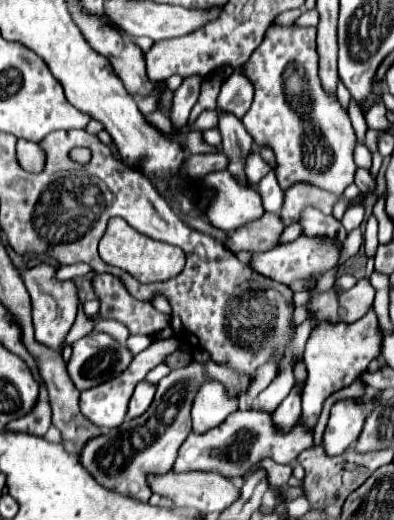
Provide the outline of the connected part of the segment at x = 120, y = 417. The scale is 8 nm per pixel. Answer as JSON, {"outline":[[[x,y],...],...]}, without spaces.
{"outline":[[[173,336],[171,340],[165,340],[165,342],[161,340],[161,344],[153,342],[147,350],[139,352],[139,354],[131,360],[131,364],[129,364],[117,378],[111,378],[111,380],[107,380],[107,382],[101,382],[101,384],[97,384],[97,386],[93,386],[93,388],[89,388],[89,390],[83,390],[83,392],[81,392],[81,412],[83,412],[83,416],[89,418],[89,420],[91,420],[95,426],[99,426],[99,428],[115,428],[115,426],[119,426],[119,424],[125,420],[127,402],[129,402],[129,398],[131,398],[131,394],[133,394],[137,382],[141,382],[151,368],[155,368],[157,364],[161,364],[167,354],[175,352],[177,346],[179,346],[179,340],[177,340],[175,336]]]}

